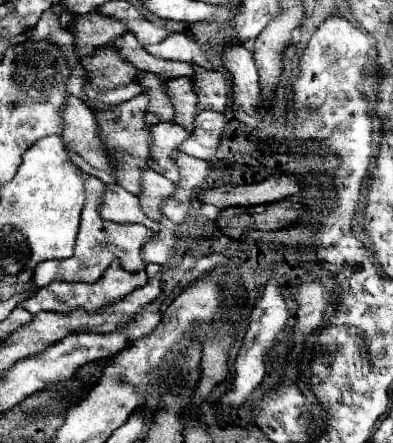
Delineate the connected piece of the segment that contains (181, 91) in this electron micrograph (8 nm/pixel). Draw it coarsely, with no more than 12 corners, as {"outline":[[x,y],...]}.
{"outline":[[187,78],[171,82],[175,124],[191,132],[199,94]]}

